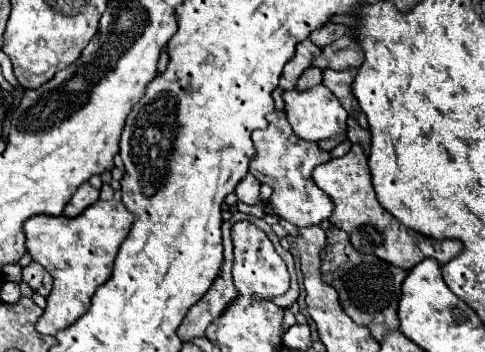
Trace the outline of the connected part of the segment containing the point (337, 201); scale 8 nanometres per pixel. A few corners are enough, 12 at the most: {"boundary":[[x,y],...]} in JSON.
{"boundary":[[358,144],[312,172],[356,250],[410,270],[460,240],[400,224],[376,200]]}

